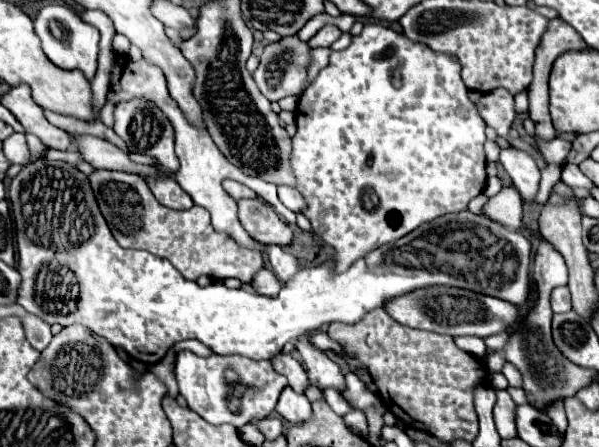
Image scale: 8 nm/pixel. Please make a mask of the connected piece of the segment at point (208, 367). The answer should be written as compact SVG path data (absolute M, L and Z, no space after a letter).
M181 351L177 355L175 375L179 393L187 399L189 409L213 425L231 423L237 429L247 425L251 419L271 415L281 391L287 385L287 377L279 375L271 361L255 361L241 355L199 357L191 351Z

